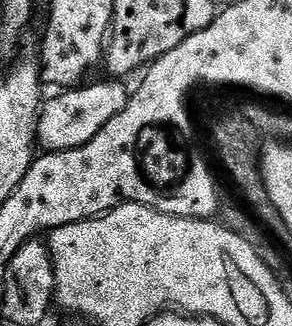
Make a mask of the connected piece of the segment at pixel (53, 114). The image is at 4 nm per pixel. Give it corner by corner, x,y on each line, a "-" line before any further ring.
107,80
96,81
93,85
85,84
83,87
65,88
57,92
60,94
53,101
48,99
41,104
40,118
36,124
36,139
41,150
57,153
82,147
90,143
90,139
94,139
94,135
98,135
98,131
102,131
102,127
114,119
114,115
124,110
130,89
124,86
123,80

